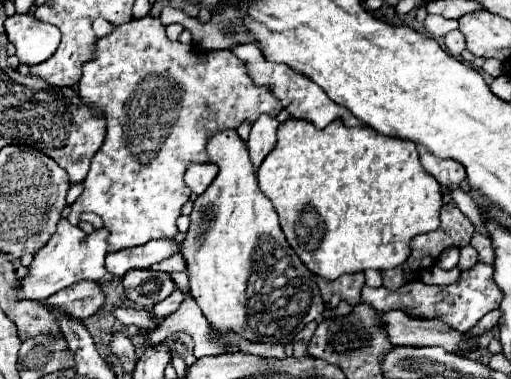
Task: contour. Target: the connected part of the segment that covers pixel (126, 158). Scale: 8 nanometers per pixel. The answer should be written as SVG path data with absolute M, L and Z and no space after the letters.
M151 16L131 20L97 42L97 58L85 64L77 92L85 104L93 106L95 114L105 116L107 134L103 146L91 160L91 170L83 182L83 194L71 206L69 222L77 224L81 212L99 214L109 230L109 252L141 246L149 240L173 238L179 232L175 220L191 194L187 192L183 174L191 164L211 162L205 152L209 138L223 130L237 130L241 122L253 124L261 114L275 118L283 110L269 86L259 88L253 84L245 62L233 52L221 50L217 52L217 62L199 62L193 46L171 42L159 18Z

